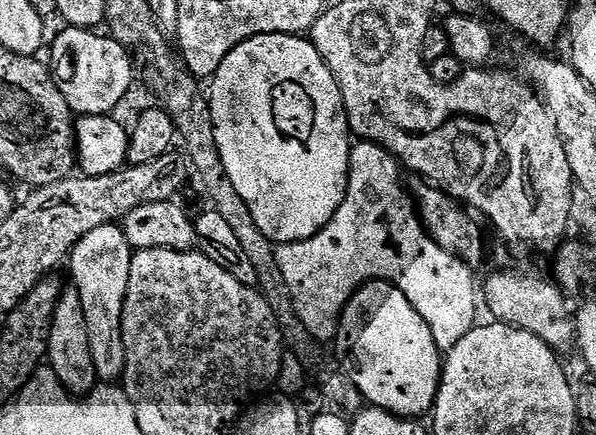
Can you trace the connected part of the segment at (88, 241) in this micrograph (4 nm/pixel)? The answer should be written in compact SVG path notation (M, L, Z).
M102 223L88 232L68 255L70 272L74 276L73 287L81 298L86 298L84 310L94 310L94 330L106 330L106 318L120 318L122 305L128 292L128 280L132 272L135 251L125 238L121 225Z

